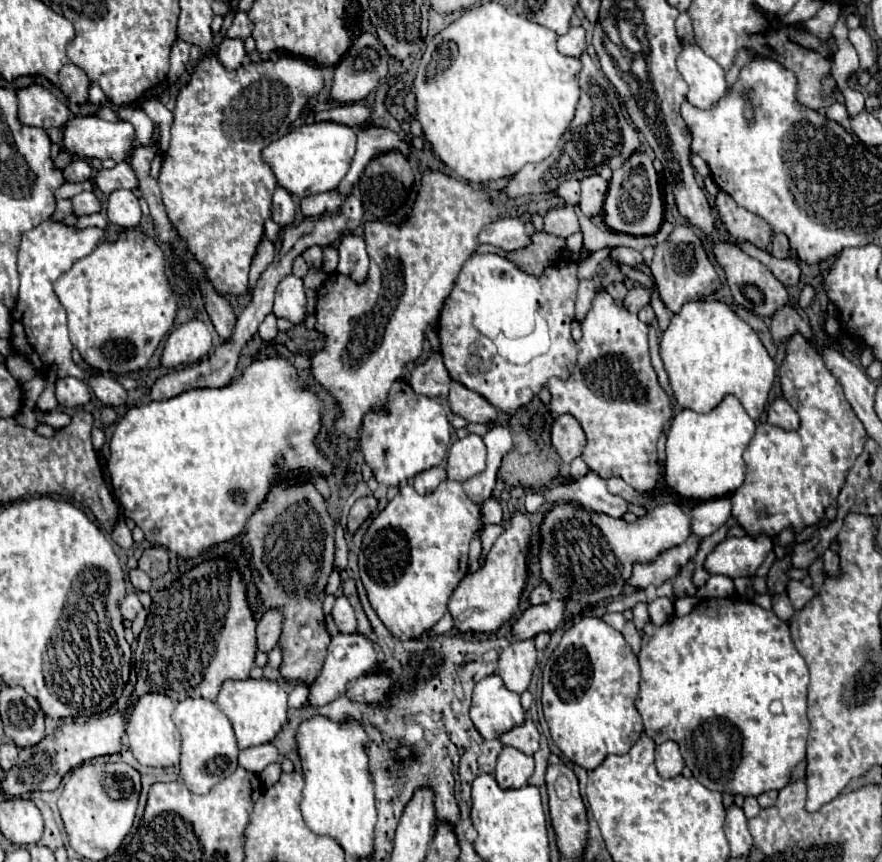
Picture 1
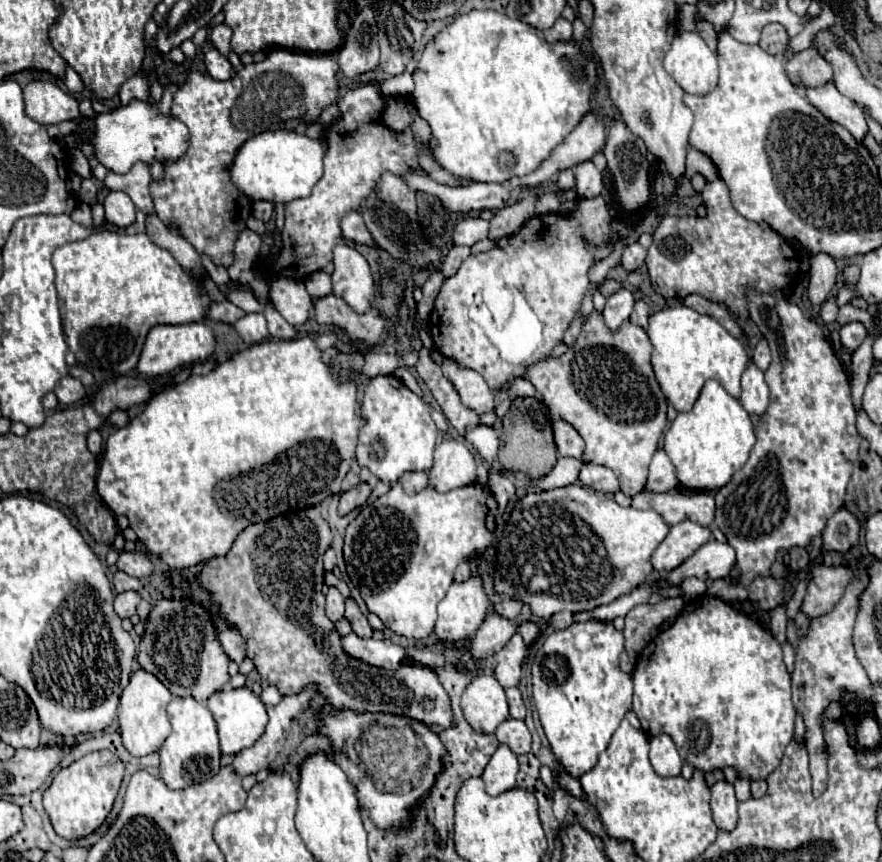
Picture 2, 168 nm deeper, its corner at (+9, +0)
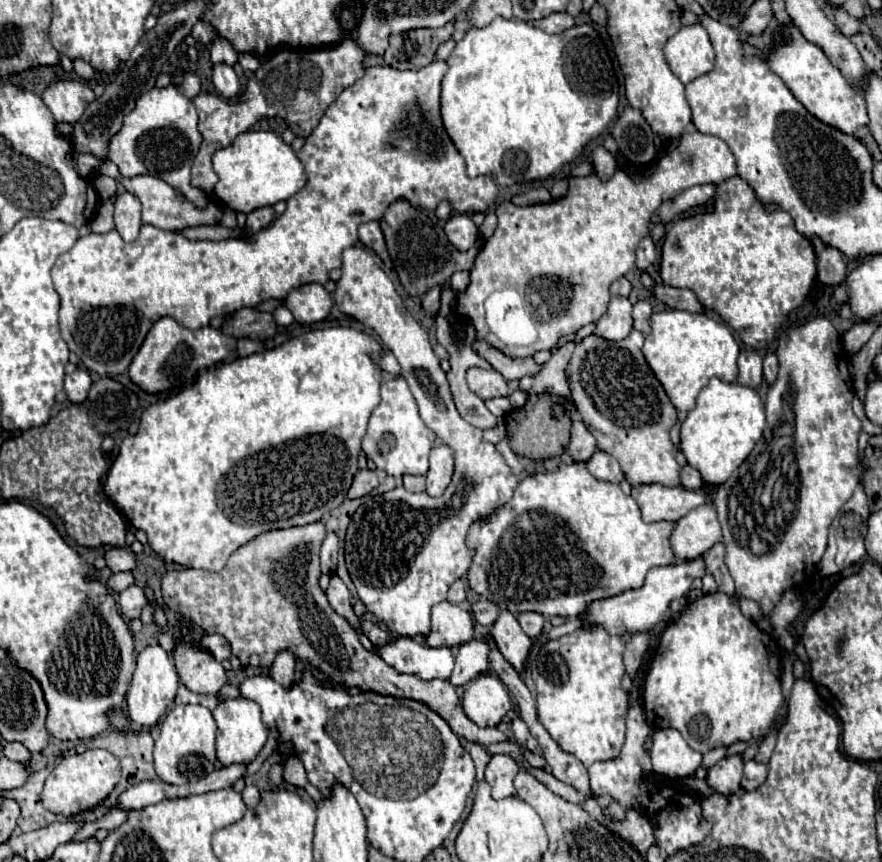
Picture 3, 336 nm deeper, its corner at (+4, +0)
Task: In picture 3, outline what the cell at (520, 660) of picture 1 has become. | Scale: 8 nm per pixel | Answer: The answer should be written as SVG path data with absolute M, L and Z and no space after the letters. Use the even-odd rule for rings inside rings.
M501 611L491 627L491 637L507 663L515 671L521 671L531 649L531 639L523 633L519 621L509 611Z

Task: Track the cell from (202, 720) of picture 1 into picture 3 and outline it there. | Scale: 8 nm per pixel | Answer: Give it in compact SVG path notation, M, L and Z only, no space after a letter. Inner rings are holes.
M175 705L161 721L161 735L155 741L155 771L171 785L197 783L215 771L215 733L213 713L203 705Z

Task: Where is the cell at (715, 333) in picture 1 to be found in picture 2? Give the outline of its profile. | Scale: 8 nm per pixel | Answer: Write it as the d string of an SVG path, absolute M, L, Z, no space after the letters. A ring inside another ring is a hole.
M674 305L650 315L648 337L652 341L652 369L662 393L676 411L690 411L706 379L716 379L732 395L740 395L740 375L746 369L748 355L716 319L696 313L686 305Z

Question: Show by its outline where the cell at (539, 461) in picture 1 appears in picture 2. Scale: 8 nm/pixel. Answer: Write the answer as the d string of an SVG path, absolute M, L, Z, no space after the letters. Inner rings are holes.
M516 397L510 411L504 415L502 427L502 447L500 447L500 465L506 471L522 471L530 477L544 477L556 463L556 443L552 435L552 421L548 409L540 399Z

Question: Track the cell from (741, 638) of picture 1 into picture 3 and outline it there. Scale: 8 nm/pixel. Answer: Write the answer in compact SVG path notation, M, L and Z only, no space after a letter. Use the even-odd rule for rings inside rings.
M713 593L713 595L703 595L695 601L691 601L679 615L677 621L673 621L661 635L661 641L659 641L659 647L655 651L655 657L651 661L651 667L645 675L645 689L643 689L643 709L645 709L645 717L647 717L647 723L655 729L667 729L667 727L673 727L677 729L683 739L689 743L689 747L693 751L699 751L699 753L707 753L711 749L717 749L717 747L729 747L737 741L743 741L747 745L753 745L753 743L763 743L763 739L775 729L781 729L781 721L783 717L787 715L787 703L785 703L785 695L783 695L783 687L781 687L781 681L779 681L779 649L775 645L775 641L771 637L767 637L753 621L749 621L739 605L735 605L725 593Z

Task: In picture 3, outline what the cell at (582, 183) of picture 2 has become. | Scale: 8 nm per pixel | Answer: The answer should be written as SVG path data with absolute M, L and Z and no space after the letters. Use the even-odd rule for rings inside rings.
M597 147L593 151L593 173L601 179L601 181L607 181L617 169L617 163L615 163L615 157L611 153L607 153L603 147Z

